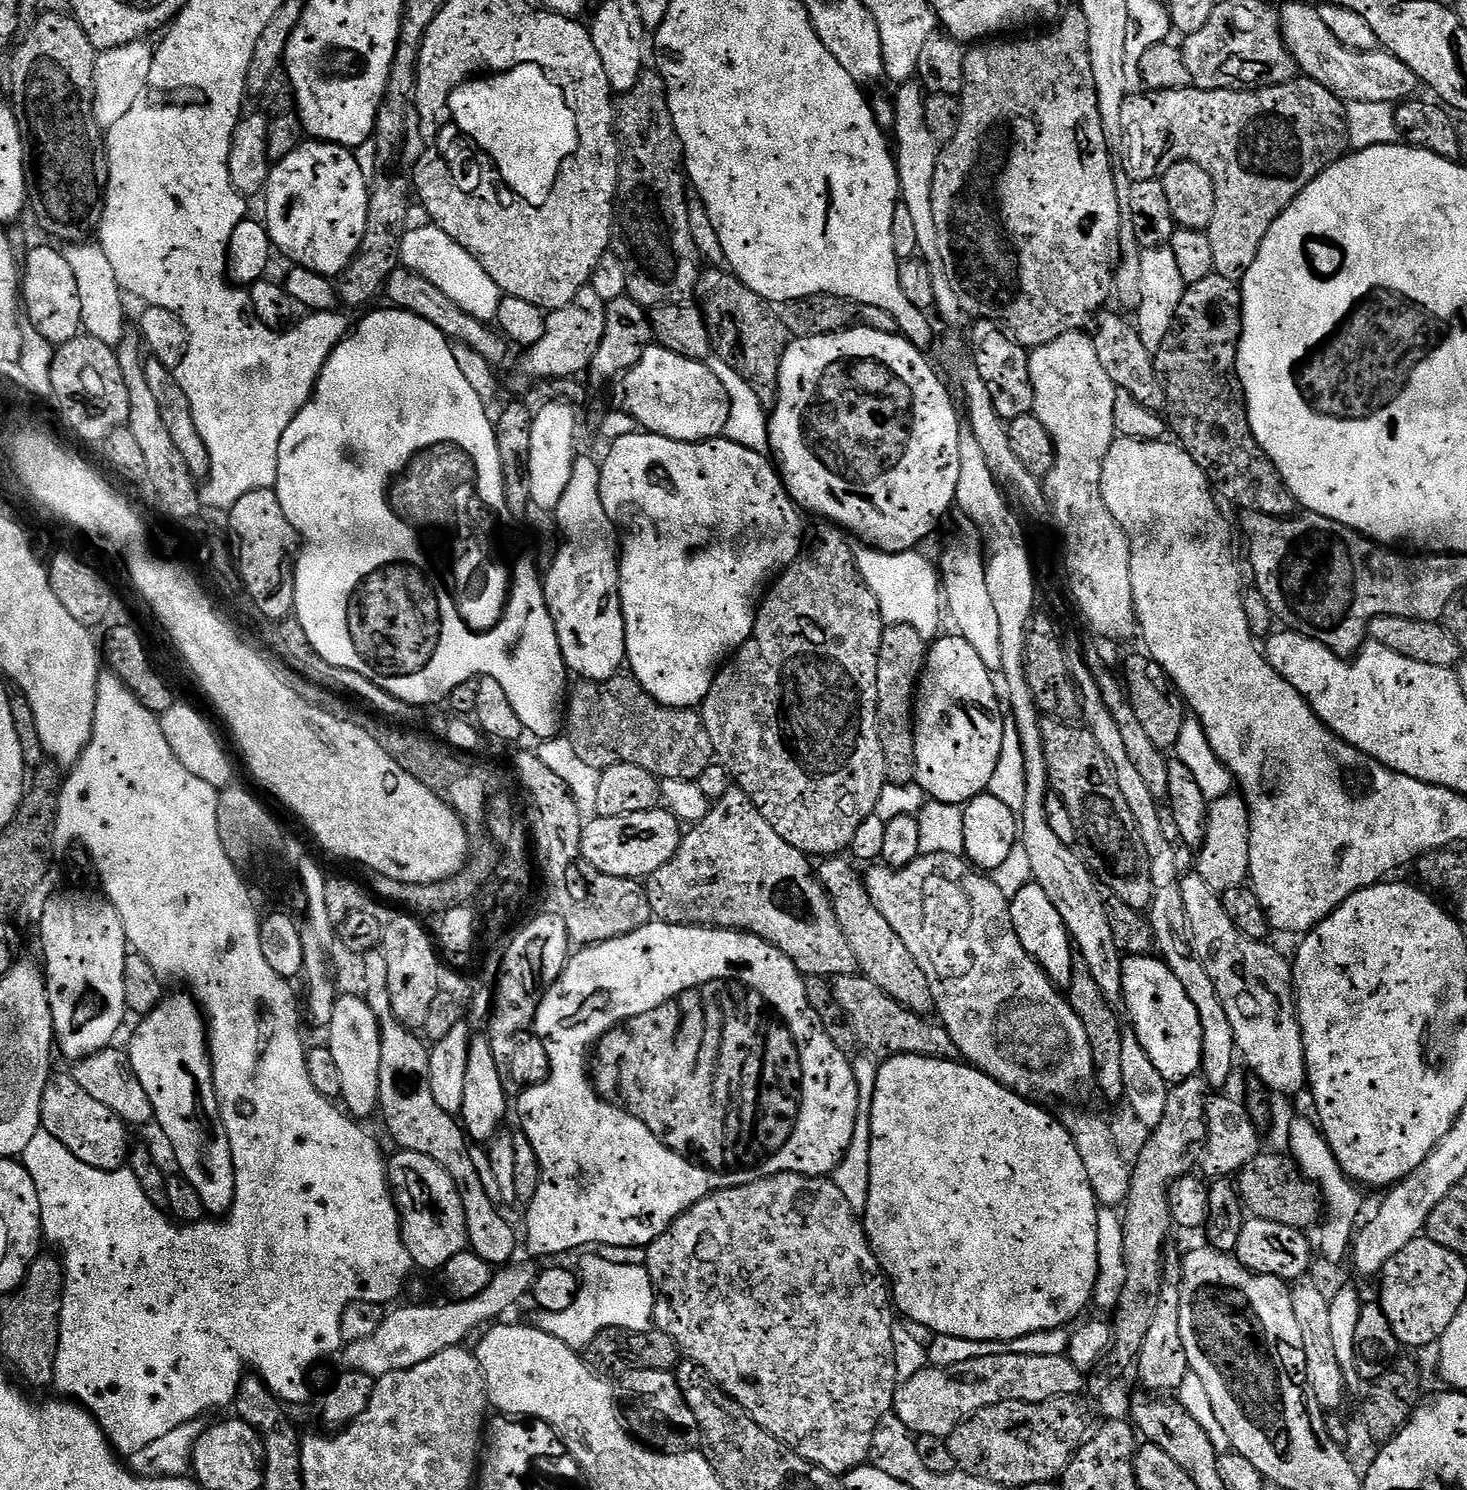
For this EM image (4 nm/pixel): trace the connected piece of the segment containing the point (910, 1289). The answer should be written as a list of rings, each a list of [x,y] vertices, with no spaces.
[[[890,1056],[877,1067],[874,1094],[866,1108],[868,1125],[870,1126],[870,1134],[872,1137],[868,1139],[870,1142],[870,1188],[868,1197],[866,1198],[866,1206],[862,1213],[862,1223],[864,1226],[864,1233],[868,1236],[868,1245],[872,1248],[873,1254],[876,1255],[876,1260],[879,1262],[880,1268],[884,1271],[885,1276],[888,1277],[895,1311],[899,1313],[899,1315],[901,1312],[901,1317],[903,1317],[904,1320],[918,1322],[921,1326],[926,1326],[937,1336],[953,1336],[954,1338],[966,1338],[967,1340],[999,1340],[1001,1342],[1007,1342],[1009,1340],[1017,1340],[1023,1336],[1029,1338],[1035,1337],[1035,1332],[1052,1332],[1055,1328],[1060,1328],[1063,1324],[1070,1323],[1084,1307],[1089,1307],[1090,1301],[1093,1299],[1099,1264],[1096,1234],[1098,1226],[1098,1220],[1096,1218],[1098,1201],[1094,1194],[1094,1190],[1090,1186],[1090,1178],[1086,1178],[1086,1166],[1082,1166],[1082,1158],[1074,1146],[1072,1136],[1069,1134],[1067,1128],[1064,1127],[1063,1123],[1061,1123],[1057,1117],[1055,1120],[1044,1108],[1047,1107],[1041,1106],[1031,1099],[1020,1096],[1017,1092],[1012,1092],[1006,1086],[1002,1086],[994,1078],[990,1078],[987,1074],[980,1072],[967,1062],[935,1060],[929,1056]]]

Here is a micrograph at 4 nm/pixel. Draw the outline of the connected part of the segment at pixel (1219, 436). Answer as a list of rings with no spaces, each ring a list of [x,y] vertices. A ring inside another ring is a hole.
[[[1215,274],[1202,278],[1202,282],[1194,282],[1187,285],[1184,290],[1184,297],[1178,302],[1176,314],[1172,319],[1168,333],[1164,340],[1159,344],[1154,352],[1154,363],[1156,365],[1156,377],[1160,379],[1162,390],[1166,394],[1166,424],[1172,432],[1180,447],[1185,448],[1190,454],[1190,458],[1194,458],[1194,462],[1204,472],[1208,479],[1209,487],[1223,500],[1230,504],[1238,506],[1241,511],[1254,512],[1260,514],[1270,514],[1271,516],[1291,517],[1297,509],[1297,502],[1290,494],[1283,480],[1277,473],[1276,467],[1270,462],[1268,456],[1262,450],[1262,446],[1258,446],[1258,442],[1254,438],[1254,434],[1250,430],[1250,422],[1248,421],[1248,405],[1244,402],[1244,391],[1240,388],[1240,379],[1236,376],[1236,351],[1240,345],[1240,288],[1235,283]]]

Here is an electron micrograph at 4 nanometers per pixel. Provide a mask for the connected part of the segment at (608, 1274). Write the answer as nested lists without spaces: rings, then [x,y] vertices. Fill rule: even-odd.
[[[584,1254],[578,1269],[579,1288],[572,1306],[557,1313],[537,1311],[535,1327],[566,1342],[566,1346],[583,1350],[599,1332],[607,1328],[625,1328],[631,1332],[647,1332],[653,1327],[652,1311],[656,1290],[648,1277],[647,1267],[606,1262],[595,1254]]]

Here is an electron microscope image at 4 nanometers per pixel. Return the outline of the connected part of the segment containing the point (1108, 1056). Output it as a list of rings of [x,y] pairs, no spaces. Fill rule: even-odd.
[[[1079,954],[1072,958],[1072,981],[1066,989],[1066,999],[1069,1006],[1082,1018],[1082,1026],[1086,1026],[1086,1038],[1090,1038],[1092,1047],[1092,1066],[1094,1069],[1094,1084],[1100,1087],[1100,1092],[1108,1100],[1120,1100],[1124,1094],[1122,1082],[1122,1027],[1116,1017],[1117,1009],[1098,990],[1098,982],[1090,978],[1090,970]]]

